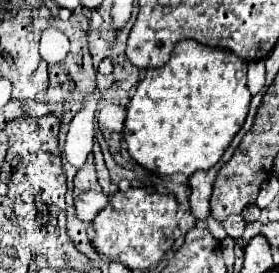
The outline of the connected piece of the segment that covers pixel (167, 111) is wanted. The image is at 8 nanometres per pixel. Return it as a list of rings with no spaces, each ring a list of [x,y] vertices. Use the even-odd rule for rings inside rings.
[[[185,39],[175,45],[171,59],[163,67],[145,71],[145,77],[137,85],[137,93],[127,105],[123,139],[129,155],[143,169],[159,175],[181,173],[191,177],[195,171],[211,169],[221,159],[247,117],[249,101],[251,93],[247,89],[247,61],[227,49],[213,49],[193,39]]]

